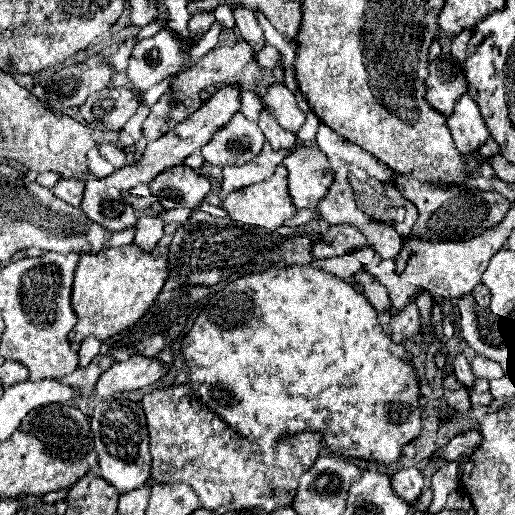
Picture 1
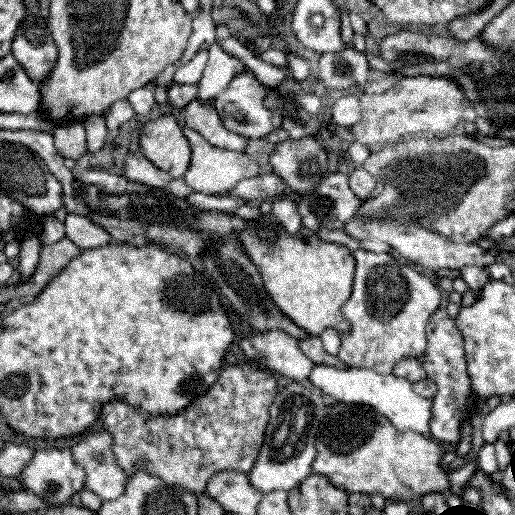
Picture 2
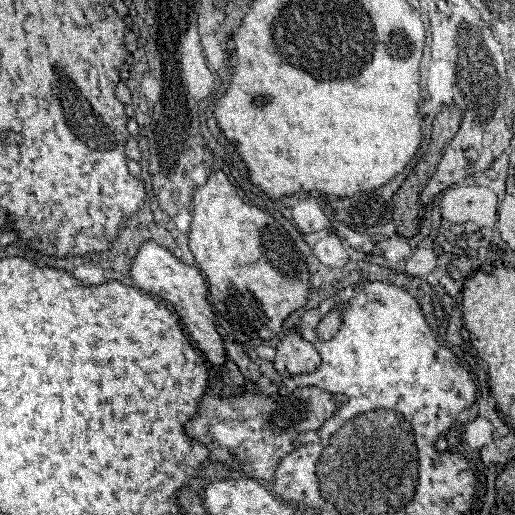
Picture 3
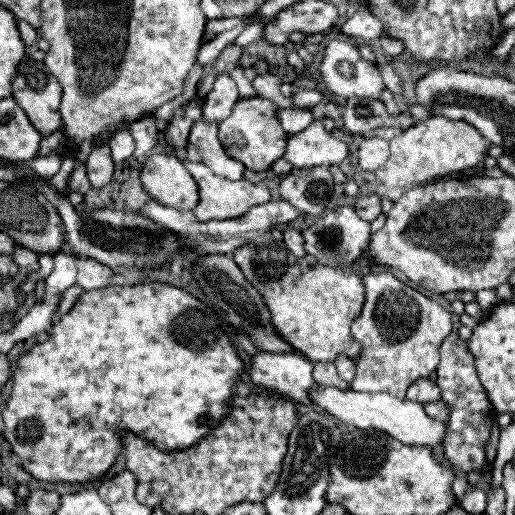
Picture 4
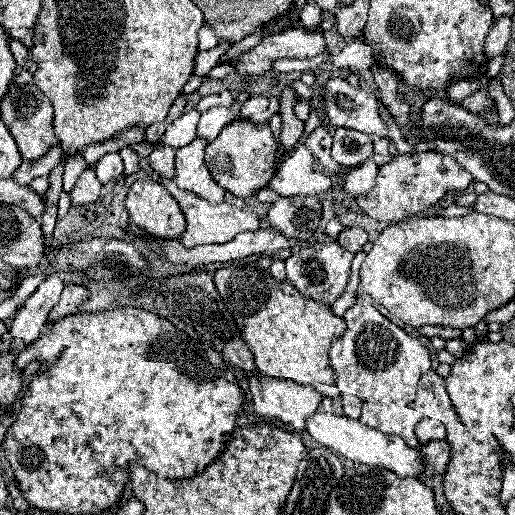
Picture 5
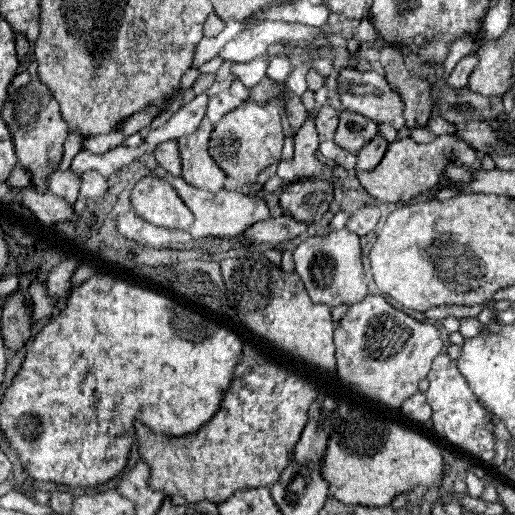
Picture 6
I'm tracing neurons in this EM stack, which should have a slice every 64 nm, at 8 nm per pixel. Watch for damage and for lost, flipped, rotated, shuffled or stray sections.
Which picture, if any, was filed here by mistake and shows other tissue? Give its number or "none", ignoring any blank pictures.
3

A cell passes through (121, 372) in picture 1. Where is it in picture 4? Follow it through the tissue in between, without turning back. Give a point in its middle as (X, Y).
(292, 374)

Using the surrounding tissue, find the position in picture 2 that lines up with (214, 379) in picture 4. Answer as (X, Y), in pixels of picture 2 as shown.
(200, 347)

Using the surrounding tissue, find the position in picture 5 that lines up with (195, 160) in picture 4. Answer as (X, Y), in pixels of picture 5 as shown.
(181, 185)

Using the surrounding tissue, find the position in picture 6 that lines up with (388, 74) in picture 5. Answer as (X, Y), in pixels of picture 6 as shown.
(391, 54)

